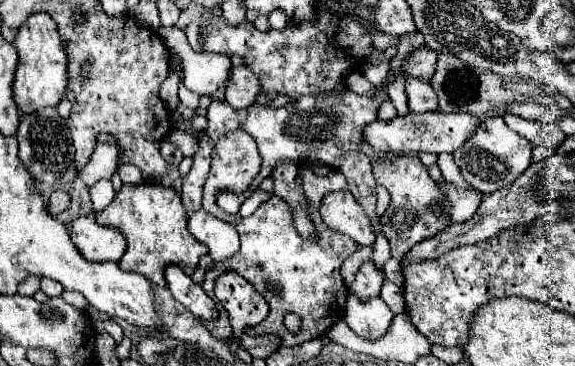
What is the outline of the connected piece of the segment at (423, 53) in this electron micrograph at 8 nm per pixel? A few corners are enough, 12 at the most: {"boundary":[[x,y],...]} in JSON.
{"boundary":[[428,46],[406,54],[404,78],[430,82],[438,54]]}

